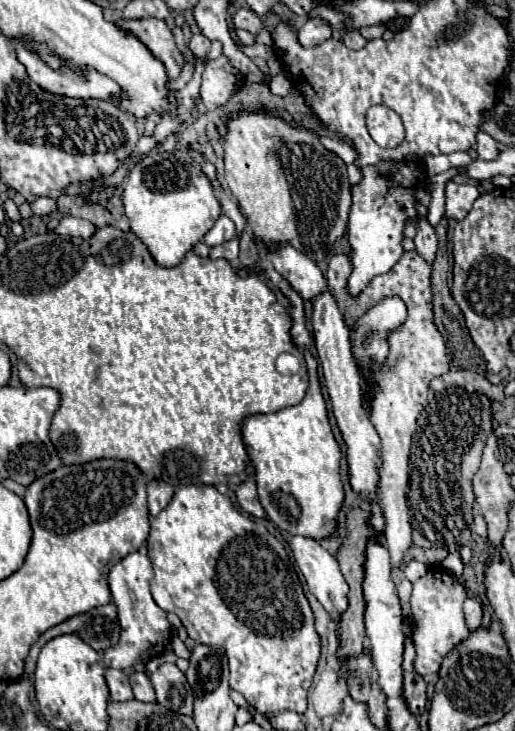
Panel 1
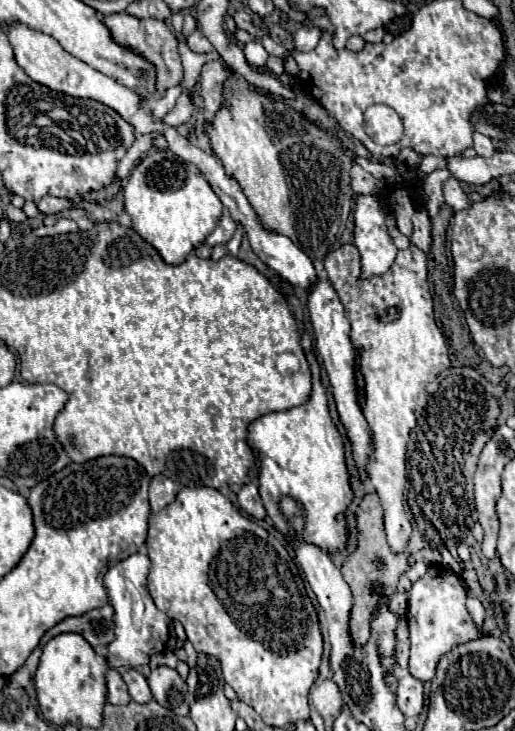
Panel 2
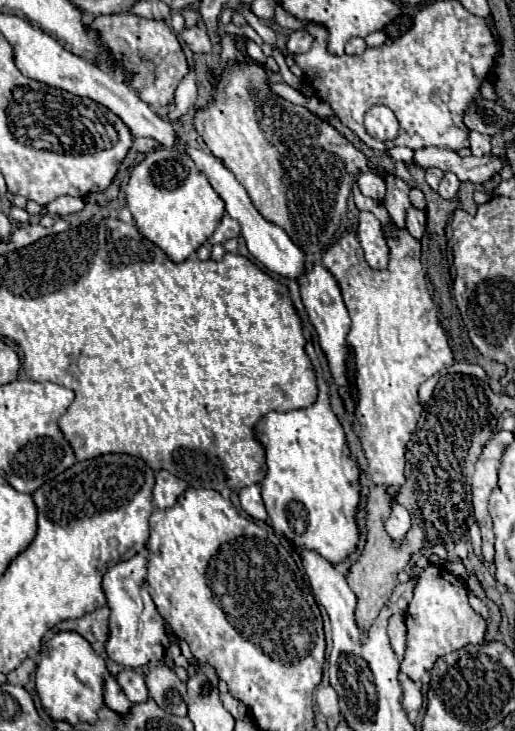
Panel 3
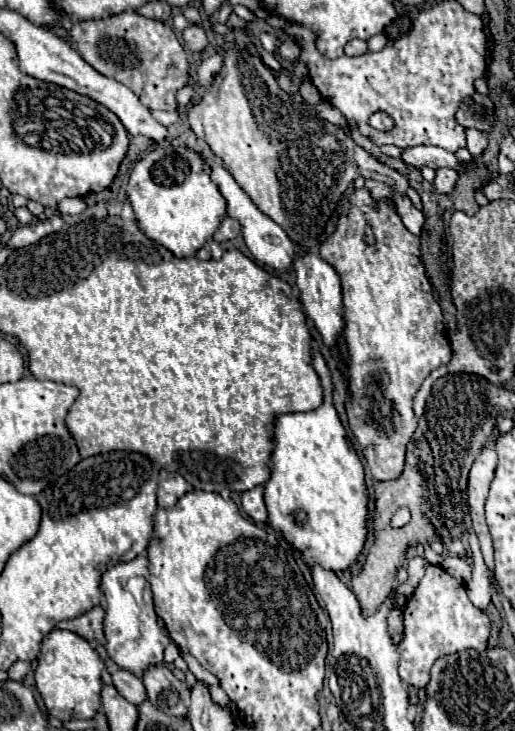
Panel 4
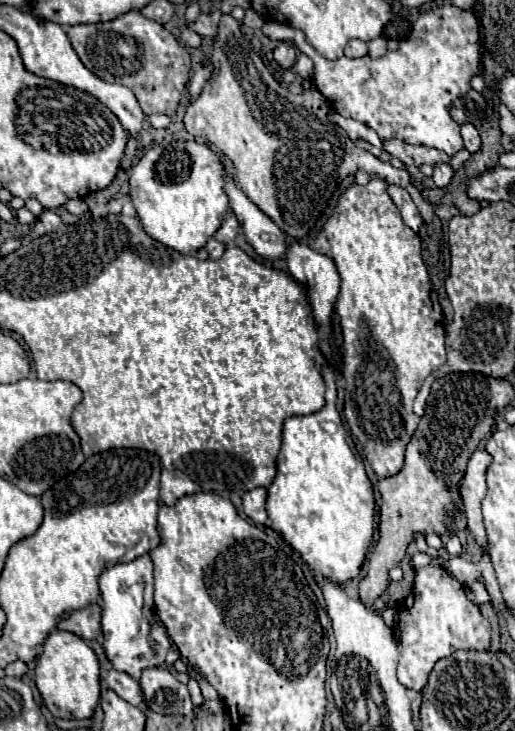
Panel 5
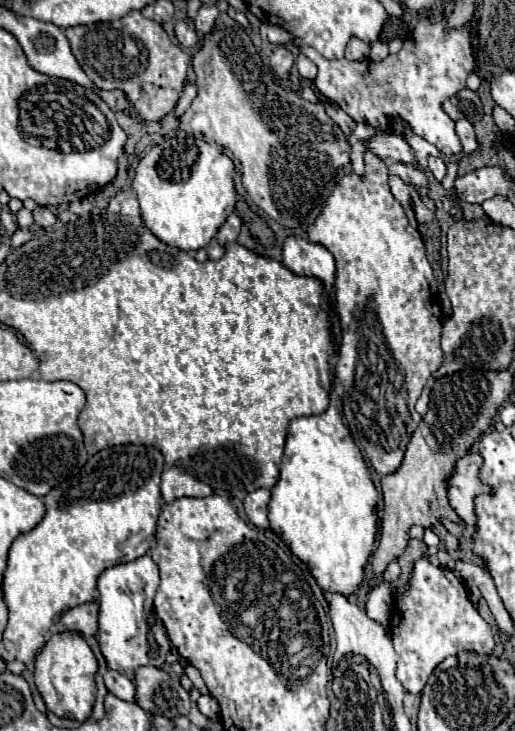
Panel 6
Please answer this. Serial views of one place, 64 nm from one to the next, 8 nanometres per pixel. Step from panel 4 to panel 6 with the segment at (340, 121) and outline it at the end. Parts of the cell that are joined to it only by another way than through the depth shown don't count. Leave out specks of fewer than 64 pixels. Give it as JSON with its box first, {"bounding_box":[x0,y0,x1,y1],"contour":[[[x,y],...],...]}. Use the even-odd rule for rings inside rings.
{"bounding_box":[348,122,376,144],"contour":[[[358,122],[358,124],[352,128],[352,134],[350,134],[348,140],[354,144],[354,142],[358,142],[358,140],[372,140],[372,138],[376,138],[374,128],[368,126],[368,124],[364,124],[364,122]]]}

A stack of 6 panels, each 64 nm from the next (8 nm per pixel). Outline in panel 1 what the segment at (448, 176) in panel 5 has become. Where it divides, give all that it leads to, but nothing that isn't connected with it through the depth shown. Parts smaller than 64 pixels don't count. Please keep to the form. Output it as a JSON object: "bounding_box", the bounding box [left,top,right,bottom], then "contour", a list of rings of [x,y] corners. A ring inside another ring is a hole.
{"bounding_box":[446,184,480,220],"contour":[[[446,184],[446,218],[462,220],[470,210],[474,200],[480,196],[478,188],[472,184]]]}

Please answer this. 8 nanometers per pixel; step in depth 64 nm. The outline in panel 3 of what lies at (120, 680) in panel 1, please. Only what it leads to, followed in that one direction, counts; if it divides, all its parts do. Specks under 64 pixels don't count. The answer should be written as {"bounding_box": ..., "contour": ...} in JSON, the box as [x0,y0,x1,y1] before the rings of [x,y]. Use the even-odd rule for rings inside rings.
{"bounding_box":[104,674,132,714],"contour":[[[112,674],[106,678],[106,684],[104,684],[104,702],[106,702],[108,708],[112,708],[112,710],[116,710],[120,714],[128,712],[128,708],[132,706],[132,702],[122,692],[116,676],[112,676]]]}

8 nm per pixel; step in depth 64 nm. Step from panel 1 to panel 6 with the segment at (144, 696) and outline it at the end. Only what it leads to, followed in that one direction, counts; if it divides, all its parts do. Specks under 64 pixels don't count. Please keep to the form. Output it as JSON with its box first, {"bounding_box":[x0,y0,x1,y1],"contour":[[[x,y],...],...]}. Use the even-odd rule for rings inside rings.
{"bounding_box":[104,670,136,702],"contour":[[[108,670],[104,674],[104,684],[106,684],[108,692],[118,696],[120,700],[136,702],[136,686],[128,676],[124,676],[124,674],[116,672],[116,670]]]}

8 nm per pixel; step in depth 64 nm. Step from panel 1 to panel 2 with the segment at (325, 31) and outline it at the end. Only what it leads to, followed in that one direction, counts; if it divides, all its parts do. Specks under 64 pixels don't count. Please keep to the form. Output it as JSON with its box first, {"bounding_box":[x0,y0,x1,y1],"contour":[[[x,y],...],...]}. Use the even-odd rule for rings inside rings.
{"bounding_box":[294,26,322,52],"contour":[[[302,26],[296,34],[294,34],[294,48],[296,50],[302,50],[302,52],[306,52],[306,50],[312,50],[318,42],[320,42],[320,38],[322,38],[322,28],[316,28],[316,26]]]}

